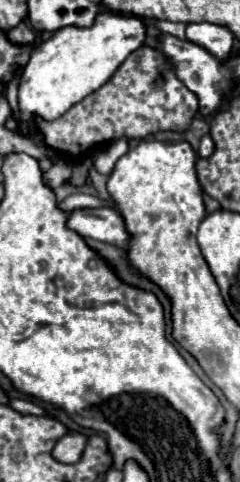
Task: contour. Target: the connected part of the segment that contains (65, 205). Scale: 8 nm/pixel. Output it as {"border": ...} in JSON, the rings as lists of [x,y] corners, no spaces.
{"border":[[[84,193],[71,195],[66,201],[60,203],[60,207],[62,207],[64,211],[74,211],[74,209],[80,208],[100,208],[103,206],[109,206],[116,209],[114,202],[111,200],[103,201],[97,197]]]}

